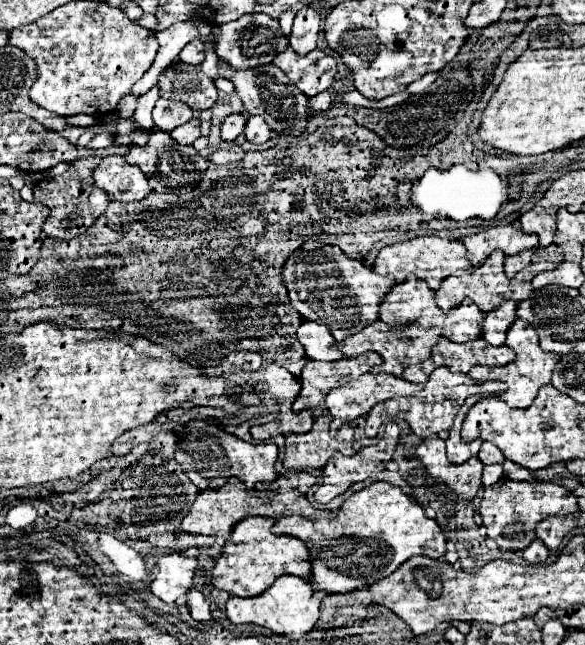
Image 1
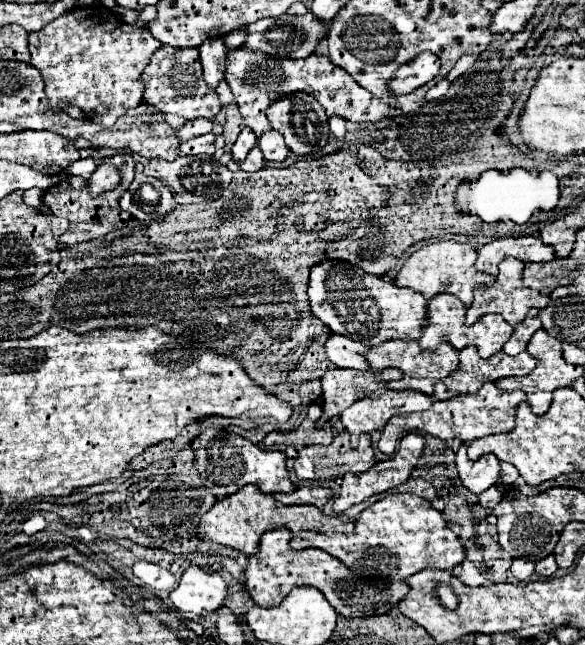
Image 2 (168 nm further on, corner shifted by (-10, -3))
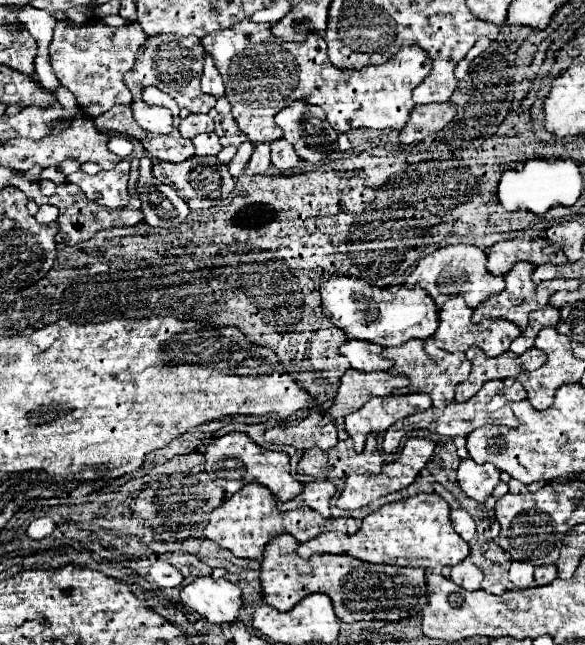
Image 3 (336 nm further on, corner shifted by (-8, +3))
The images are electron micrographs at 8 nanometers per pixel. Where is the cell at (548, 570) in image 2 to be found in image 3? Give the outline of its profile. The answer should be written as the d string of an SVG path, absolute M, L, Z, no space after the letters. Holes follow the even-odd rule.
M545 564L535 568L535 584L549 584L557 578L557 568L555 564Z

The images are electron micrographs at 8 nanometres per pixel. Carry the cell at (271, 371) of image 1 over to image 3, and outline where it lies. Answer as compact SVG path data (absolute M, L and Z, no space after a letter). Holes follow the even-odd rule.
M313 412L311 418L301 420L297 426L291 428L269 428L265 434L269 442L275 444L287 444L297 450L307 450L311 446L319 446L323 450L329 450L337 444L337 428L333 422L321 426L317 420L322 418L322 413Z

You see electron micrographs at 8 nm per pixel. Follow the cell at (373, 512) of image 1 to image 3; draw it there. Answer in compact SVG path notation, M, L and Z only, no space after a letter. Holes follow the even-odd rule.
M417 494L407 500L389 502L371 512L355 534L323 532L313 540L299 544L297 554L309 558L313 554L347 554L371 564L411 566L411 568L437 568L455 566L469 554L467 542L453 530L449 520L449 504L437 494Z

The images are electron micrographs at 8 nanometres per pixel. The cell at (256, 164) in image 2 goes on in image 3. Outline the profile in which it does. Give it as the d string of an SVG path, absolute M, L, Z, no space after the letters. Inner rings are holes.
M257 144L253 154L251 154L251 160L245 168L247 174L263 174L267 168L271 166L271 160L269 160L269 144Z

